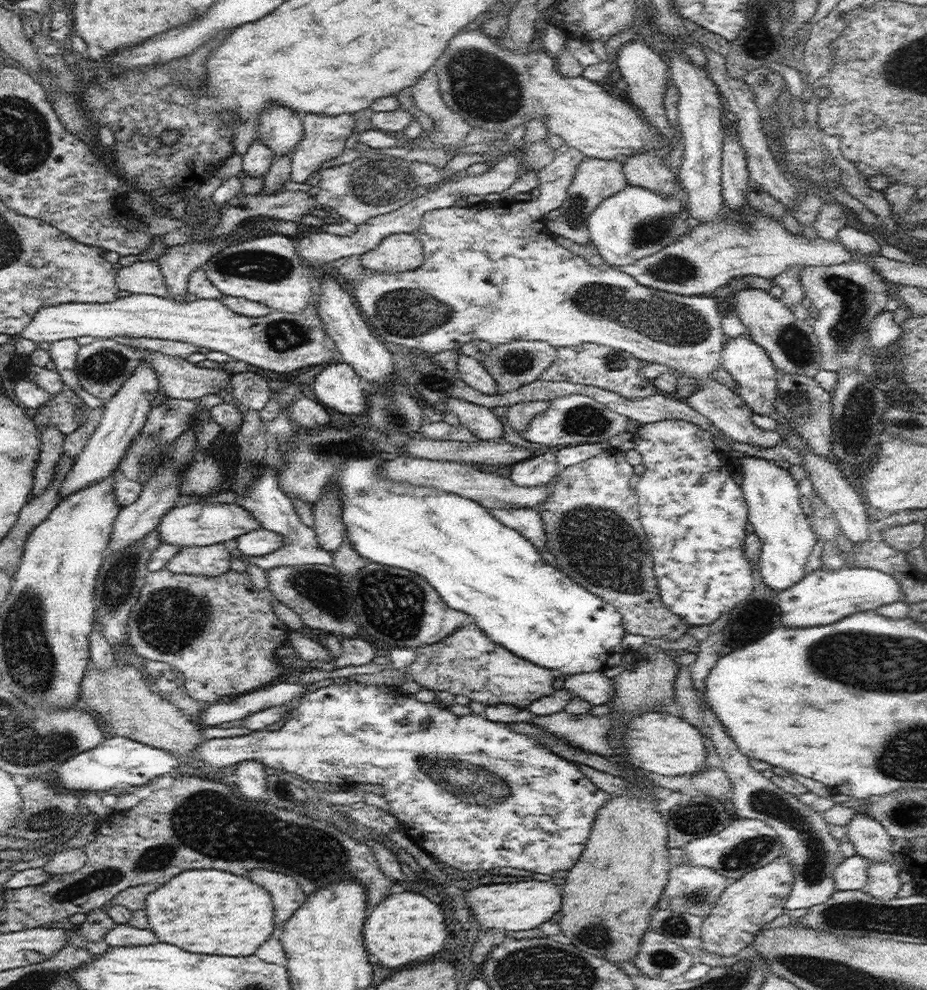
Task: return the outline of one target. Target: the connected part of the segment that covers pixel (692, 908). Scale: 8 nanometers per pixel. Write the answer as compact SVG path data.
M680 863L671 867L659 908L686 910L705 918L712 912L728 880L713 868Z

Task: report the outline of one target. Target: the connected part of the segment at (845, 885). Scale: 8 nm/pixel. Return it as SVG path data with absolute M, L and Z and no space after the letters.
M859 854L846 857L833 874L837 890L863 890L869 864L870 860Z

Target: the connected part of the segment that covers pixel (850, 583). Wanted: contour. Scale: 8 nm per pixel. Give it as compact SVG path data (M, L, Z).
M843 566L835 571L818 569L806 573L794 586L778 593L778 609L784 626L806 628L832 624L843 617L903 600L900 583L891 574L868 567Z

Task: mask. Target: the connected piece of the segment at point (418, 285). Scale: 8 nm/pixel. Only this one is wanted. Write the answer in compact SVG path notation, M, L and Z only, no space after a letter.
M565 144L556 149L554 160L537 172L540 176L540 195L536 199L530 199L529 201L504 199L491 203L482 201L467 207L456 207L455 205L452 205L425 212L421 218L421 225L417 233L420 242L422 243L424 254L424 262L418 269L406 272L395 272L392 274L373 272L373 270L362 267L362 279L360 281L348 280L354 287L354 293L352 293L353 298L366 318L373 334L382 341L387 340L388 342L392 342L392 344L398 344L398 346L404 348L420 348L420 350L424 350L424 352L432 352L432 354L438 354L438 352L444 352L446 350L460 349L463 344L474 339L484 340L493 345L508 344L514 340L541 340L542 342L547 342L550 346L553 346L556 349L562 346L578 346L585 342L606 345L610 348L629 352L634 358L644 360L646 363L657 362L658 364L670 366L675 372L677 372L677 374L679 374L678 378L693 378L693 380L699 384L699 387L696 387L695 391L686 399L687 403L698 412L701 412L707 419L710 419L711 423L726 436L740 442L745 442L748 446L755 448L757 454L762 454L765 448L770 448L771 446L780 443L781 435L778 430L766 431L755 426L752 423L753 412L751 408L735 391L728 388L725 384L718 382L713 377L713 372L721 367L721 352L723 351L723 332L720 320L722 320L725 311L721 300L707 297L705 295L682 296L681 294L642 286L642 284L638 284L638 281L635 278L622 272L621 269L614 268L614 266L610 266L607 263L603 266L591 266L586 260L584 260L584 258L576 256L574 252L571 252L554 241L555 234L547 227L547 220L544 216L551 210L556 210L556 208L559 209L562 206L562 203L567 196L568 187L574 178L574 173L580 162L584 160L584 157L585 156L579 150L574 149L571 146L566 146Z

